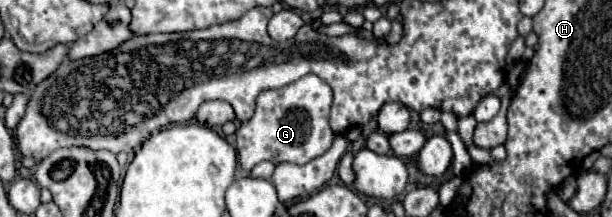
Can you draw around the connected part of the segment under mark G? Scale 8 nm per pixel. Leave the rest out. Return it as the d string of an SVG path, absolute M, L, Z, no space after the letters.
M306 74L284 88L264 90L256 100L254 116L242 122L242 126L236 130L236 152L242 170L250 172L264 160L272 164L306 164L322 156L332 146L336 136L328 124L330 106L332 88L316 74Z

